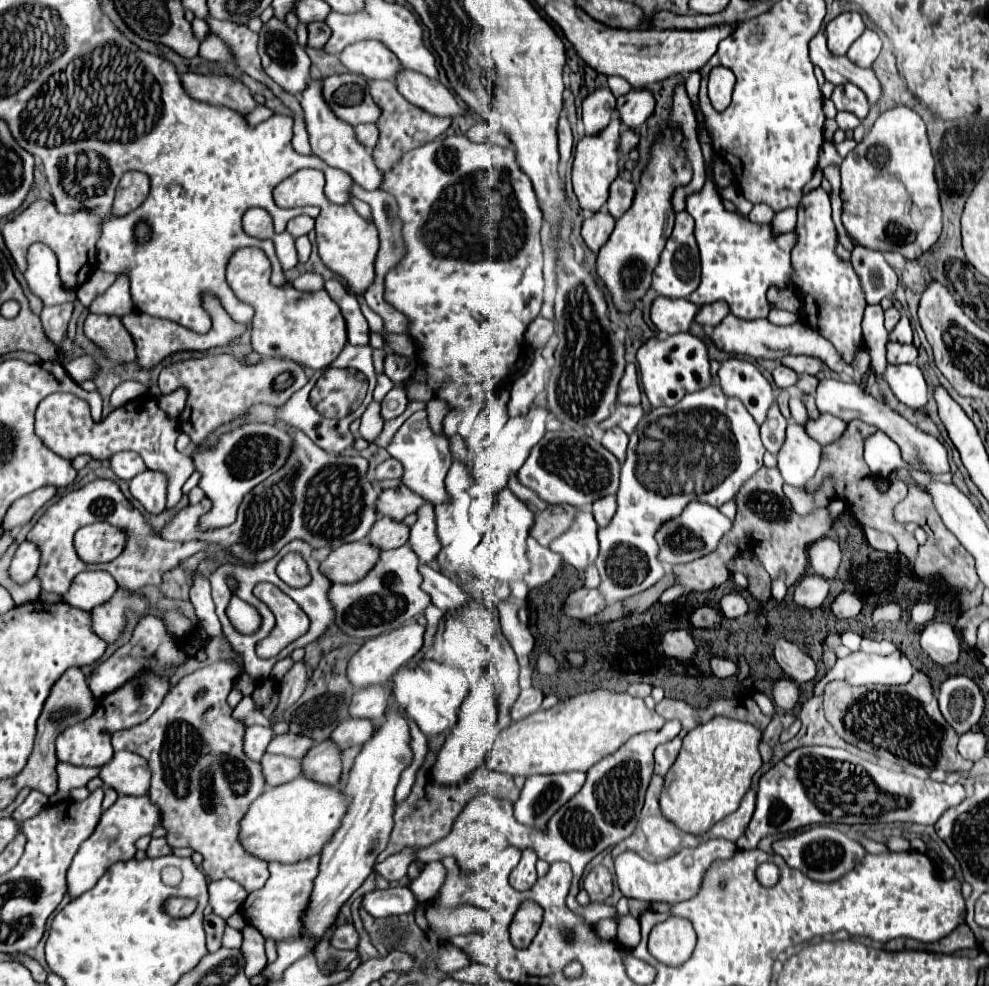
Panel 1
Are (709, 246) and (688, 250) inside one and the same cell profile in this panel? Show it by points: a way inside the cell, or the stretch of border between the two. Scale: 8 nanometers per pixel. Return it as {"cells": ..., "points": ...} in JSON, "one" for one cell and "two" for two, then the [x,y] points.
{"cells":"two","points":[[686,210],[695,221],[694,233],[699,247],[701,263],[701,283],[698,289],[692,293],[690,299]]}

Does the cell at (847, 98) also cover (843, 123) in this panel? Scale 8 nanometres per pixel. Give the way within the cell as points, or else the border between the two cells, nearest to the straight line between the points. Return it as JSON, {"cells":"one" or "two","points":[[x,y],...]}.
{"cells":"two","points":[[838,112],[847,111],[853,113],[856,117],[858,117],[858,119],[860,119],[861,122]]}

